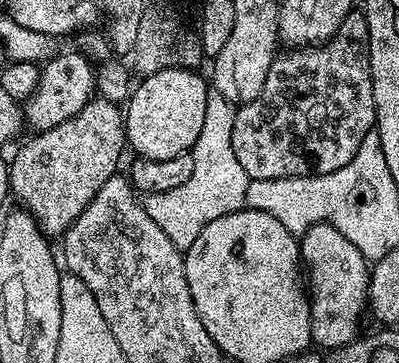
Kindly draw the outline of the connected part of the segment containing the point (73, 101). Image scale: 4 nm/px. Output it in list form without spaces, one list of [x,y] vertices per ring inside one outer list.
[[[53,53],[52,57],[39,67],[39,72],[38,88],[22,103],[24,120],[29,131],[49,130],[62,124],[80,112],[97,93],[96,72],[93,63],[88,61],[85,54]]]

